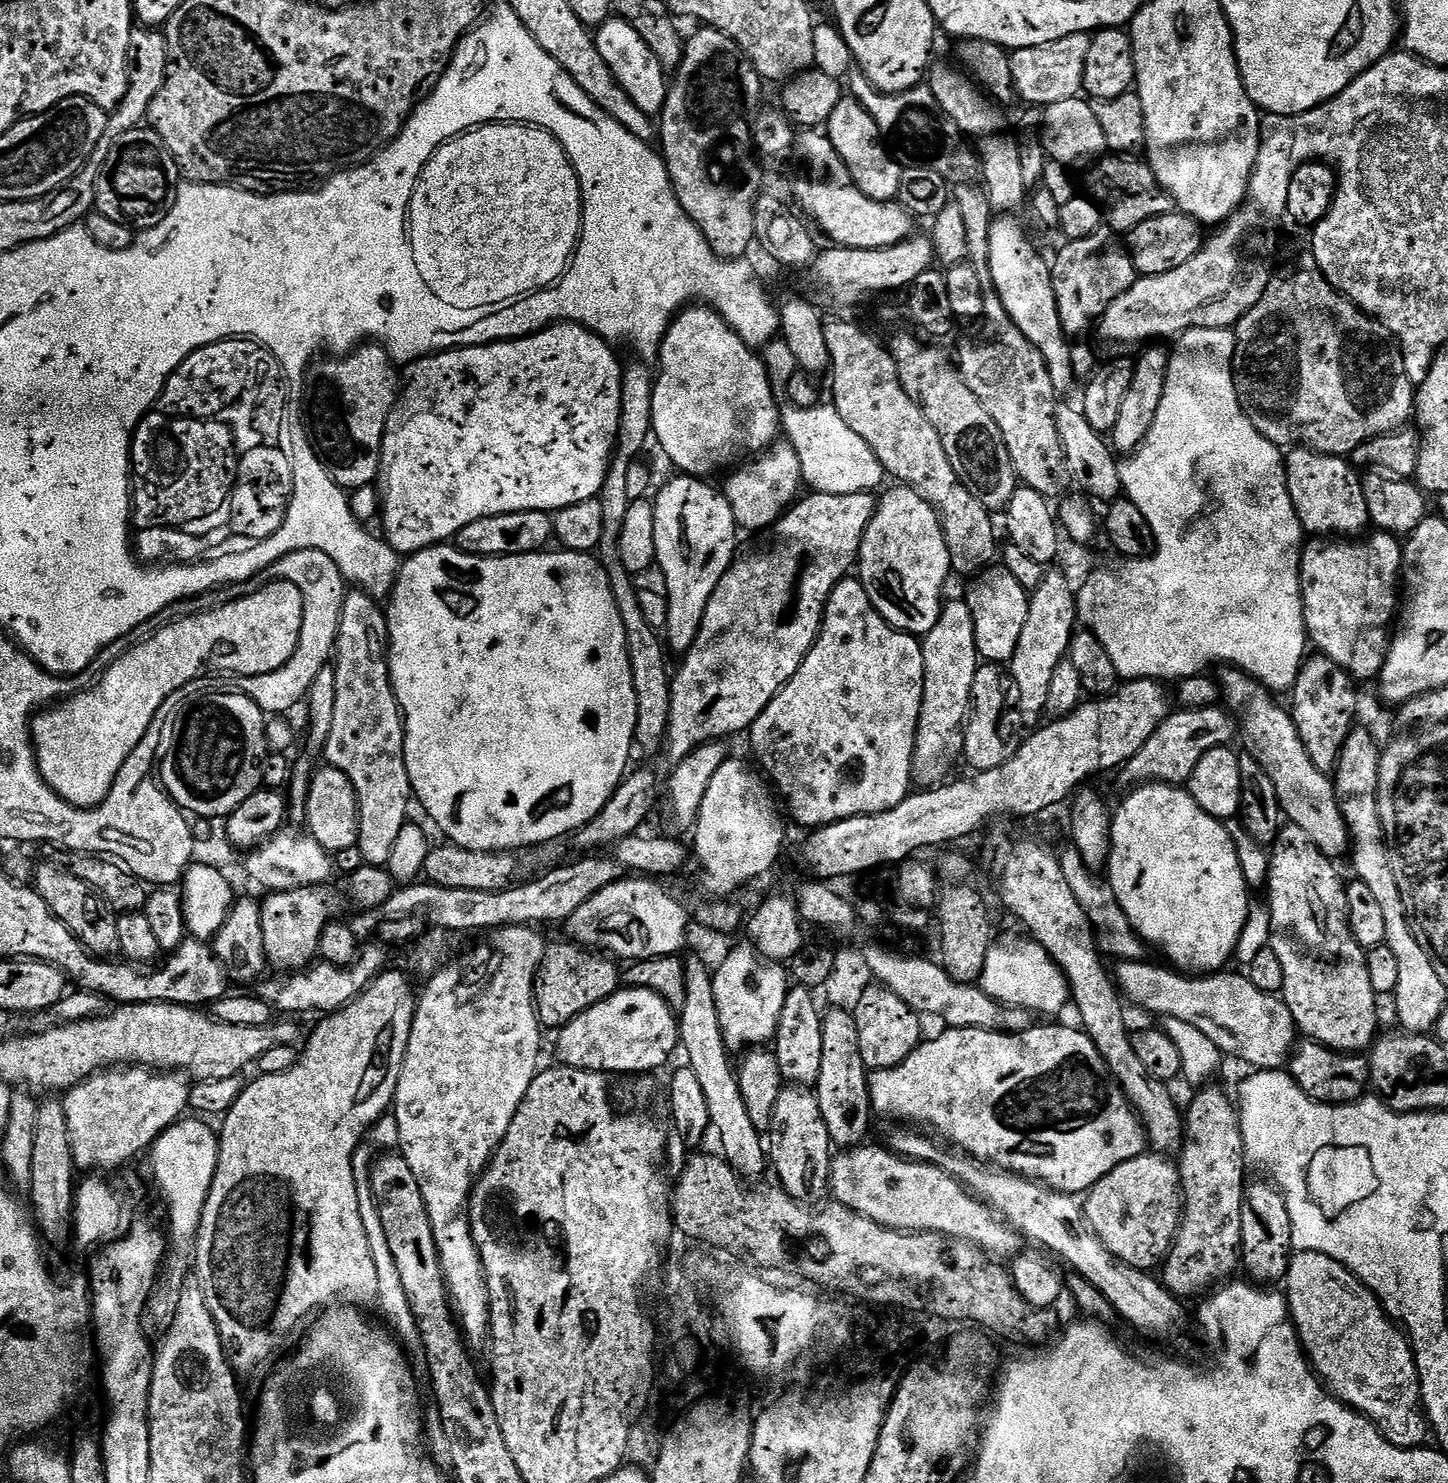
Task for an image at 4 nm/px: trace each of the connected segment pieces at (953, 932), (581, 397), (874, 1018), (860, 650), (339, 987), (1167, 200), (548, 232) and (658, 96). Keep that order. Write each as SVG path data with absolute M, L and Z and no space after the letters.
M972 884L943 885L935 912L940 919L940 952L945 970L954 982L976 984L986 966L988 951L994 947L992 916L983 894Z
M561 322L545 328L535 336L497 340L494 344L475 344L473 348L454 348L437 352L434 356L424 356L407 365L405 372L408 373L403 373L402 387L396 407L392 409L392 417L388 419L388 429L384 431L384 448L380 451L384 520L382 536L389 546L401 554L420 552L423 548L431 548L433 544L451 541L466 526L470 526L470 522L478 522L478 518L526 510L552 514L566 506L598 497L619 434L622 410L622 360L612 353L612 348L613 345L603 340L595 330L583 328L580 324Z
M871 986L865 990L854 1015L858 1026L858 1043L862 1046L862 1062L869 1070L898 1066L910 1058L910 1054L922 1042L921 1017L889 988Z
M859 578L842 579L834 586L834 590L828 599L828 605L824 607L824 622L820 626L820 635L816 637L814 646L806 654L802 666L798 666L794 678L790 678L790 682L786 682L784 689L772 699L770 706L766 706L766 710L762 710L762 714L751 726L752 752L756 755L757 760L755 760L755 763L766 773L767 779L774 785L775 791L779 793L782 800L782 795L784 795L784 800L788 803L789 814L802 827L808 828L807 830L823 828L825 825L852 819L855 816L876 815L882 811L890 811L892 807L898 807L908 797L914 784L912 779L912 755L916 749L916 731L922 710L923 693L923 643L912 633L902 632L899 628L884 621L882 614L870 602L870 598L864 589L863 580Z
M365 943L361 947L360 955L356 957L355 962L346 968L316 962L305 971L297 971L287 978L278 978L282 980L265 979L259 985L261 988L258 991L258 996L266 1003L274 1006L275 1011L280 1014L308 1012L311 1008L320 1012L319 1014L331 1014L338 1011L339 1008L345 1008L351 1000L361 996L368 985L389 967L388 956L383 951L387 952L379 943Z
M1112 154L1101 159L1092 170L1088 176L1087 191L1100 207L1103 223L1113 232L1130 233L1134 230L1134 226L1142 226L1142 222L1150 218L1165 216L1173 211L1172 197L1161 186L1154 170L1143 159Z
M510 118L475 120L460 128L459 132L453 133L453 136L440 141L430 160L420 164L420 172L416 172L416 180L412 180L412 189L408 191L408 204L404 204L404 229L410 234L424 232L424 260L419 261L421 285L429 292L430 301L465 314L474 314L484 308L513 308L526 298L534 298L534 294L549 291L553 284L563 280L564 271L571 264L576 245L580 243L581 227L580 179L576 177L576 171L570 158L564 153L564 147L558 142L558 138L548 133L547 127L518 124Z
M610 18L605 24L595 29L594 39L598 46L598 54L602 54L606 66L610 66L622 90L630 94L634 106L638 106L638 110L642 110L648 116L659 117L668 97L670 80L663 66L659 64L658 58L654 58L650 46L646 46L646 42L638 38L638 30L634 30L634 26L630 26L624 20Z

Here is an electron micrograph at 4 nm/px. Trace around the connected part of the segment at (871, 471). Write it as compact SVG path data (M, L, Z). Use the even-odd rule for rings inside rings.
M787 399L780 404L782 432L798 454L803 483L807 487L809 484L812 492L826 494L858 494L876 490L886 480L882 462L878 462L874 450L870 450L870 446L866 446L866 442L862 442L846 422L842 422L842 414L838 414L835 406L824 407L796 408L794 402Z

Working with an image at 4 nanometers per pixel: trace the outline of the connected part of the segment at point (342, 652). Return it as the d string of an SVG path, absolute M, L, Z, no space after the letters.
M359 590L349 591L344 601L344 609L340 615L338 638L336 639L336 650L334 653L336 689L338 690L336 701L334 701L334 722L330 726L330 734L328 735L328 741L326 741L323 746L322 755L328 759L325 761L327 761L331 767L342 770L342 774L346 774L346 778L350 778L350 782L354 786L354 790L356 791L356 804L360 808L360 839L358 845L365 865L372 865L378 868L383 868L390 862L390 854L394 851L394 842L397 840L398 834L402 834L402 826L409 823L410 820L410 816L408 816L408 803L413 803L414 800L412 787L410 786L410 778L406 774L406 762L404 761L404 718L400 714L400 707L398 706L396 695L392 689L392 679L388 673L387 642L388 617L385 609L365 592Z

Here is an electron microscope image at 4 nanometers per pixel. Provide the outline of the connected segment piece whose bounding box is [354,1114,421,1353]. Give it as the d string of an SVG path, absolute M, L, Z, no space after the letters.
M386 1114L377 1120L368 1130L367 1137L361 1140L354 1154L354 1182L358 1186L358 1210L362 1210L362 1227L366 1230L366 1239L370 1241L370 1254L374 1254L374 1267L378 1270L378 1290L375 1303L380 1304L386 1319L392 1323L391 1331L398 1337L399 1343L409 1353L421 1351L420 1331L416 1325L414 1314L410 1310L410 1302L406 1299L406 1290L402 1290L402 1277L398 1275L398 1265L394 1263L394 1254L390 1254L390 1245L386 1243L386 1230L382 1230L382 1218L378 1218L378 1206L374 1202L374 1194L370 1186L374 1151L380 1154L395 1149L400 1143L398 1122L395 1115Z

